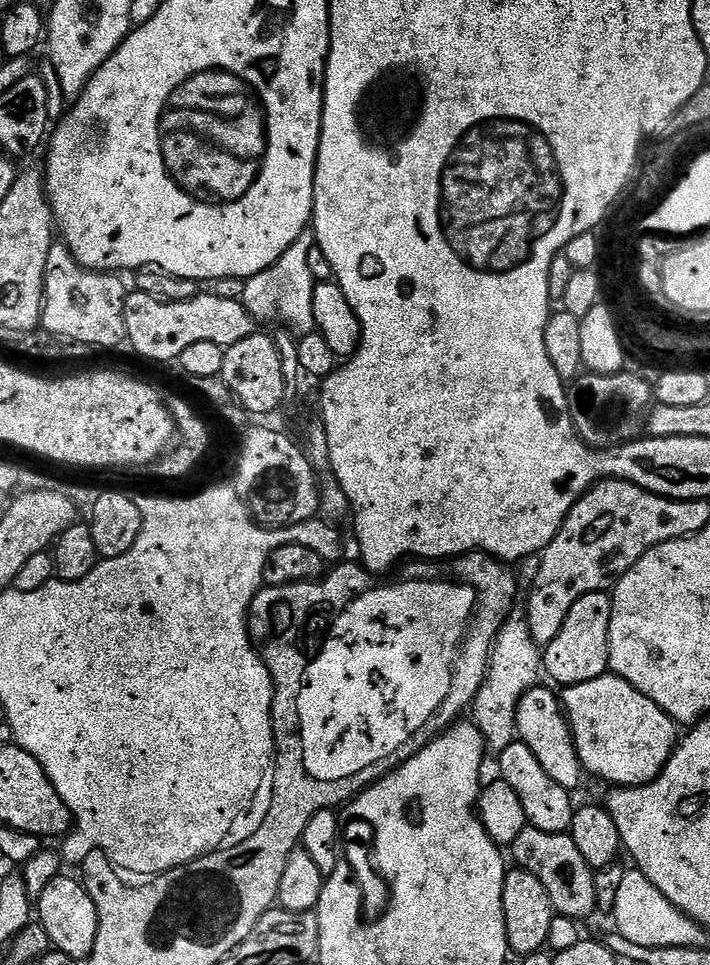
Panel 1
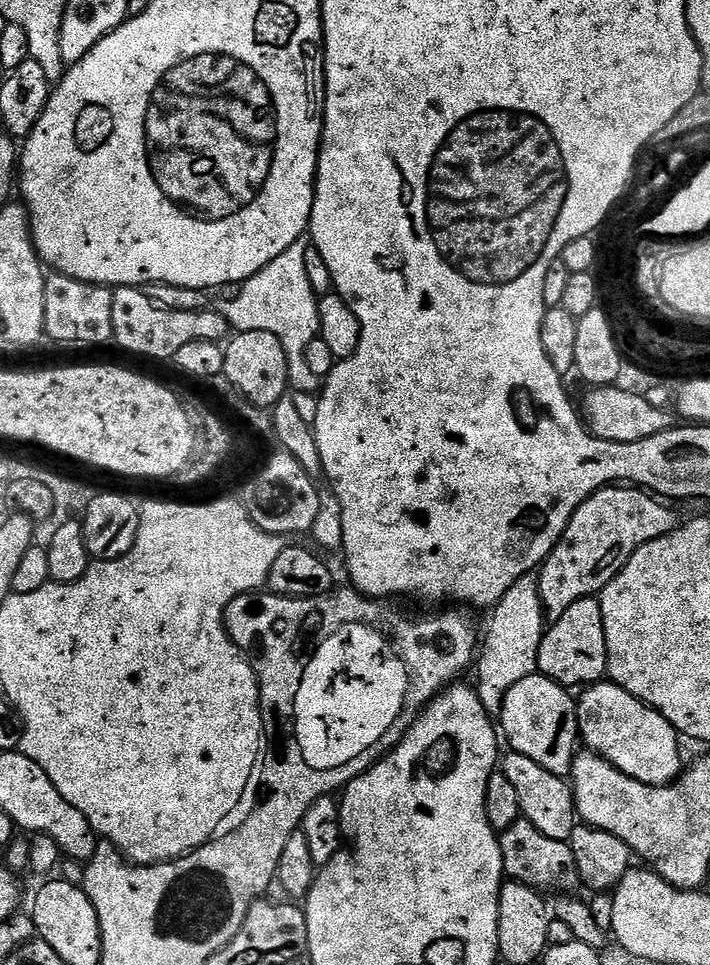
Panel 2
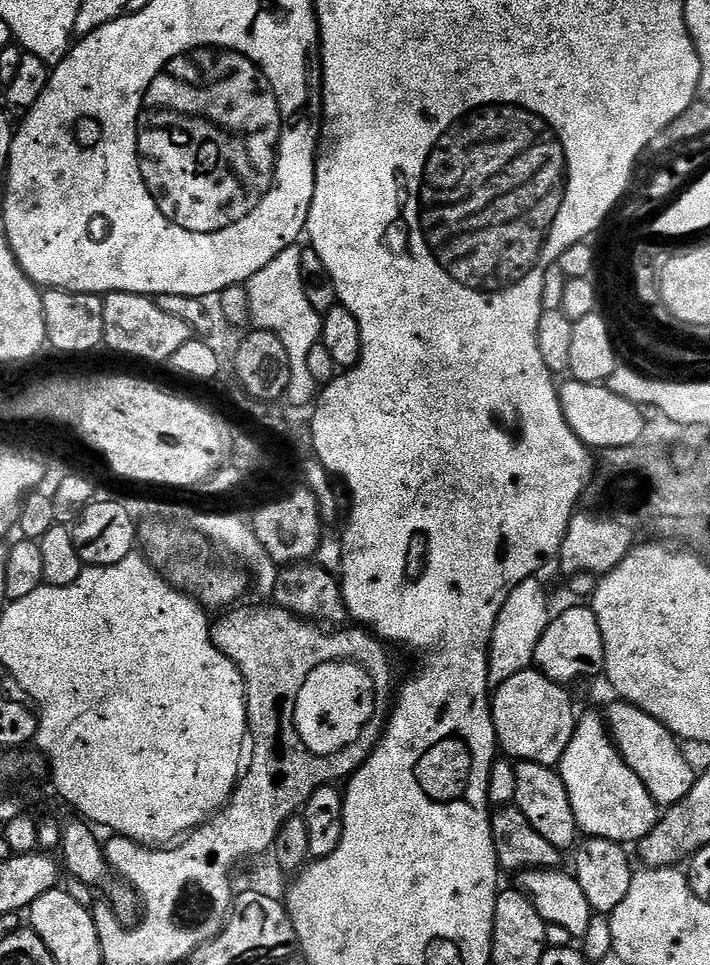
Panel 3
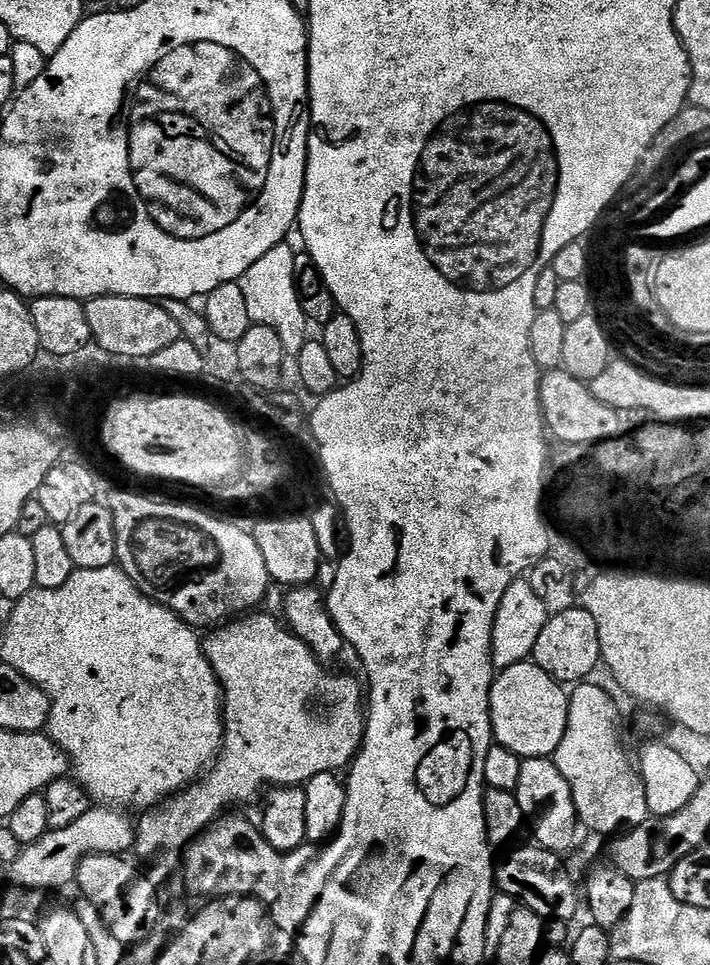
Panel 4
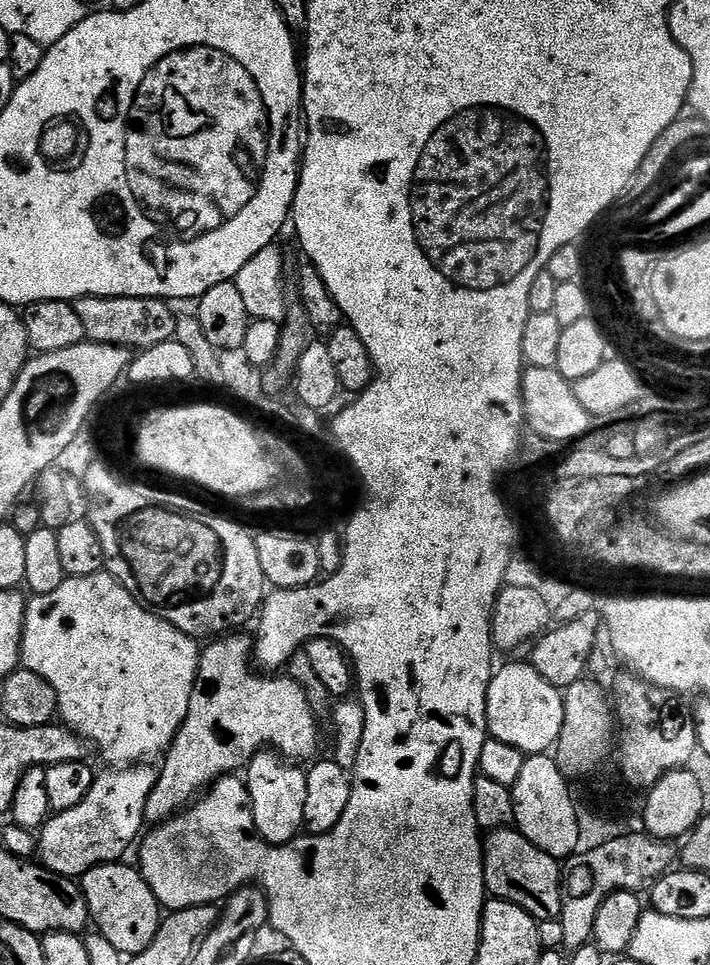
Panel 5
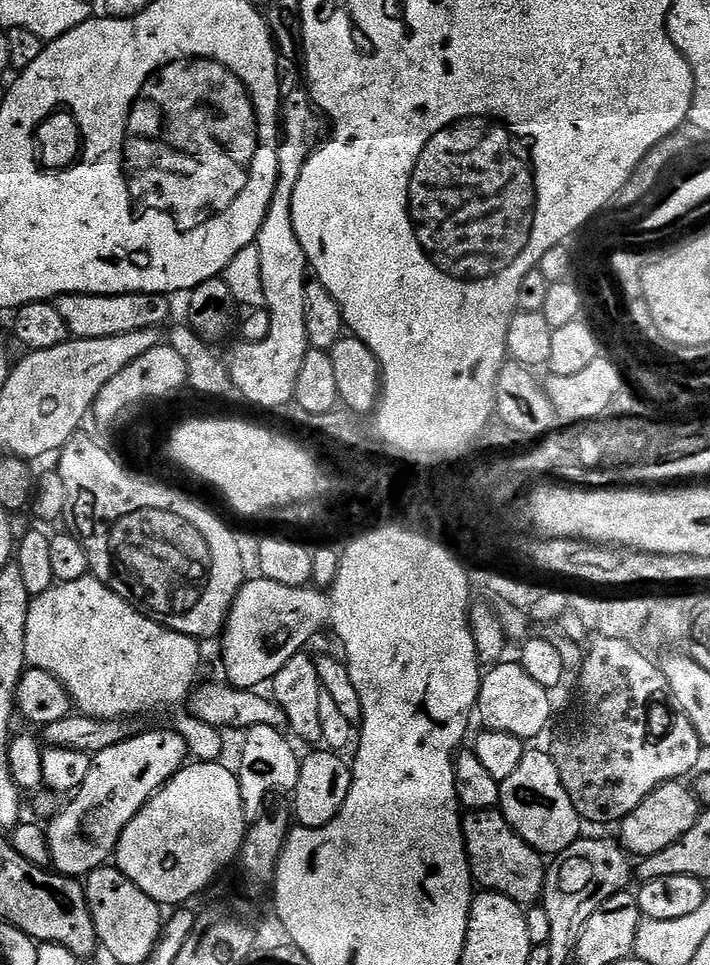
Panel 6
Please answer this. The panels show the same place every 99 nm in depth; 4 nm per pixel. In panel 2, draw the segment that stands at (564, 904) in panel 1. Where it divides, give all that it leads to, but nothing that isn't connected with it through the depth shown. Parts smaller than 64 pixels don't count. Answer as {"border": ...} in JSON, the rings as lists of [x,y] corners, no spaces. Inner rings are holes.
{"border":[[[516,820],[505,832],[499,833],[502,850],[502,866],[508,880],[516,880],[535,888],[541,894],[572,894],[581,887],[578,866],[574,862],[574,850],[570,850],[568,841],[546,838],[529,820]]]}

